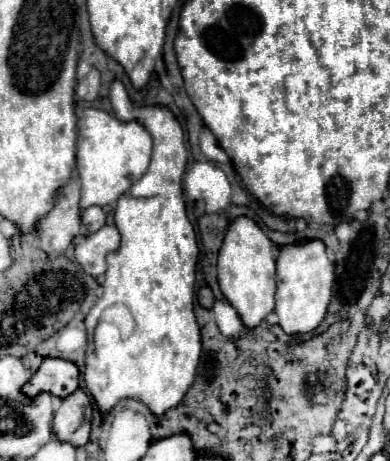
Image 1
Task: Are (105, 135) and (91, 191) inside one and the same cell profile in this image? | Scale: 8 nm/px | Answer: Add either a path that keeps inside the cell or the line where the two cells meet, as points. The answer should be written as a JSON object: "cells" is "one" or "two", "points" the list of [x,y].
{"cells":"one","points":[[94,188]]}

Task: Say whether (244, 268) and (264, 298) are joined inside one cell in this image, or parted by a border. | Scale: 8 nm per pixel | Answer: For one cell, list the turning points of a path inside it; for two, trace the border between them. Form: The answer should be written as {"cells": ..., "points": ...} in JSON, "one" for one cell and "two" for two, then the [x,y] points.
{"cells":"one","points":[[251,284]]}

